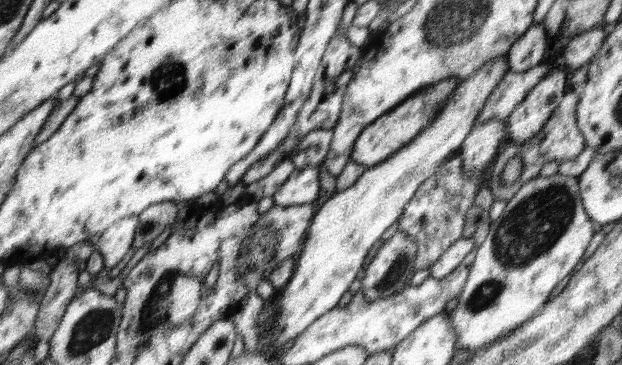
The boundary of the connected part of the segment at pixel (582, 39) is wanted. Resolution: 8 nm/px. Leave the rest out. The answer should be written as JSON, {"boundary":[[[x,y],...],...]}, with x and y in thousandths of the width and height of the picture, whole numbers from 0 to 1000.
{"boundary":[[[969,71],[920,101],[904,142],[908,181],[934,195],[945,170],[952,170],[955,153],[961,153],[961,137],[974,115],[974,101]]]}

